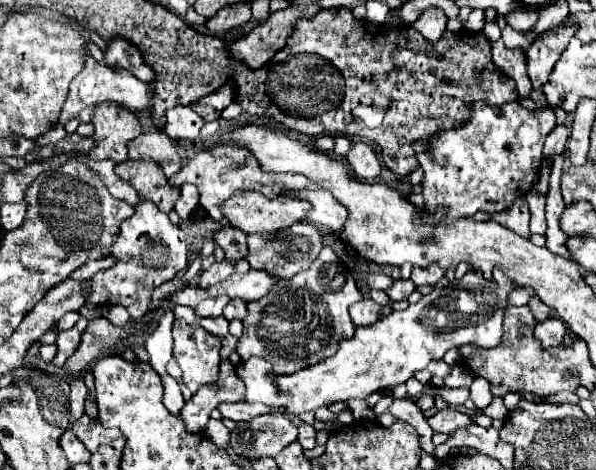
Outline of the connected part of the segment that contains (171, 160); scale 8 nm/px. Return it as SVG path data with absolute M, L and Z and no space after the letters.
M163 131L141 133L127 145L129 159L153 159L167 177L179 171L179 155L173 141Z

